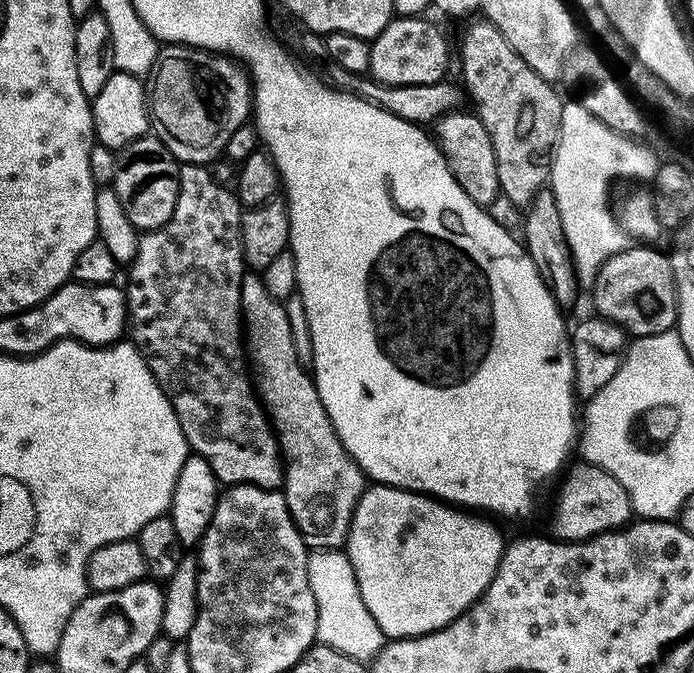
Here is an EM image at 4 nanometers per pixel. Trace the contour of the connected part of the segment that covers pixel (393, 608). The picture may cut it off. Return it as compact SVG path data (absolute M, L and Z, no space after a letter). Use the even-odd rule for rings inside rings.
M378 483L365 487L350 522L346 555L348 561L352 563L352 569L358 582L358 590L362 594L362 602L366 602L366 610L370 610L370 614L374 614L374 622L378 622L385 637L406 640L410 636L425 636L436 632L450 622L454 622L454 618L461 616L488 589L506 547L506 539L504 540L503 534L491 522L493 523L491 519L485 518L483 515L473 514L471 511L445 504L443 500L438 500L434 496L426 496L422 492L411 492L405 488L395 488L389 484Z

